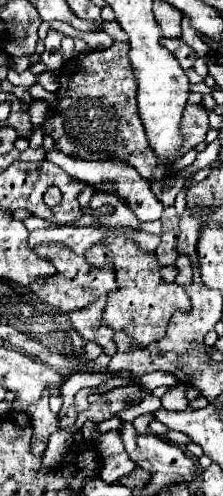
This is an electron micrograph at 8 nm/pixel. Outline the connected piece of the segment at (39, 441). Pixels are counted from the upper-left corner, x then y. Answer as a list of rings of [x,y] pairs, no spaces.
[[[43,397],[43,401],[39,401],[37,405],[31,405],[31,409],[27,409],[27,415],[31,417],[31,425],[33,425],[31,453],[41,455],[47,447],[49,435],[59,429],[57,415],[49,409],[49,399],[47,397]]]

